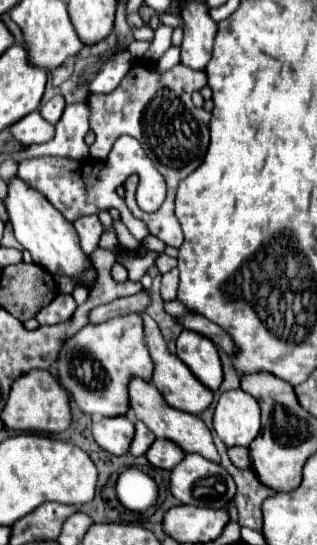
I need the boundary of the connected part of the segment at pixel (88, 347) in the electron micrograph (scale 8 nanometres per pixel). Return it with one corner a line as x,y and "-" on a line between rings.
133,312
115,316
103,324
87,324
63,346
57,368
59,382
85,414
95,418
127,414
127,380
131,380
131,376
149,380
153,372
153,362
143,338
141,316

